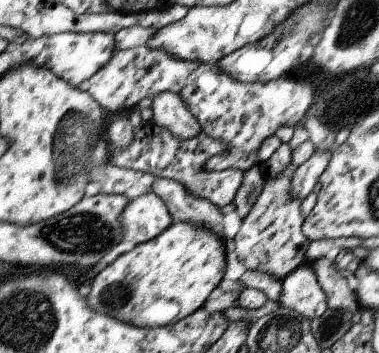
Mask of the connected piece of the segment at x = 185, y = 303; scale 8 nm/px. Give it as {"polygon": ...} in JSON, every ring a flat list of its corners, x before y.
{"polygon":[[172,223,160,236,139,244,95,276,92,291,86,297,94,312,115,316,137,327,161,327,178,322,201,309,223,281,227,265,225,238,200,224]]}

